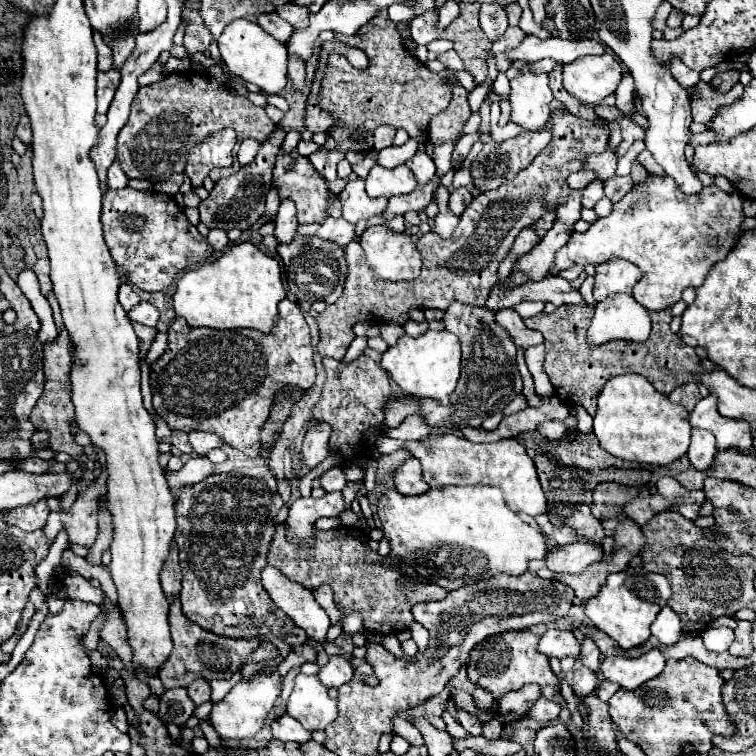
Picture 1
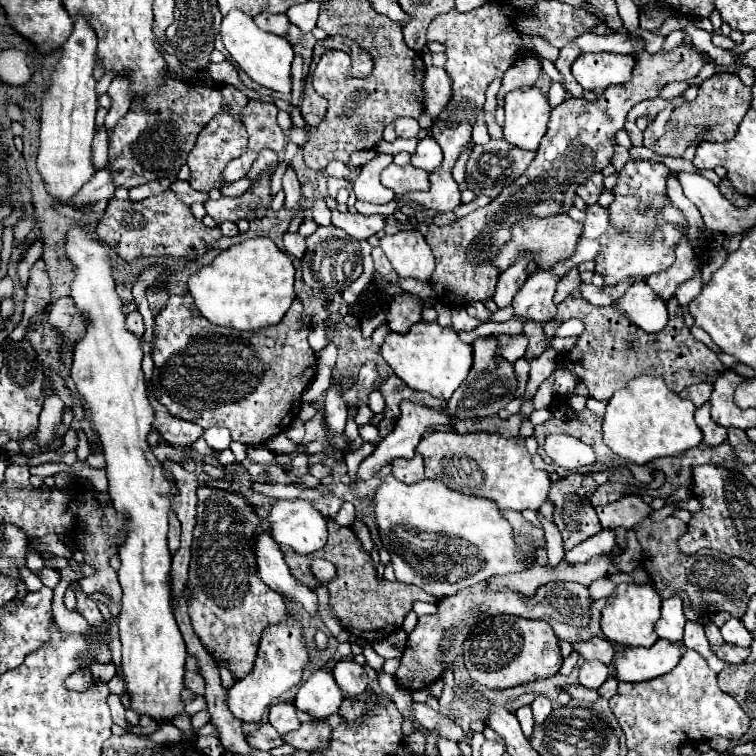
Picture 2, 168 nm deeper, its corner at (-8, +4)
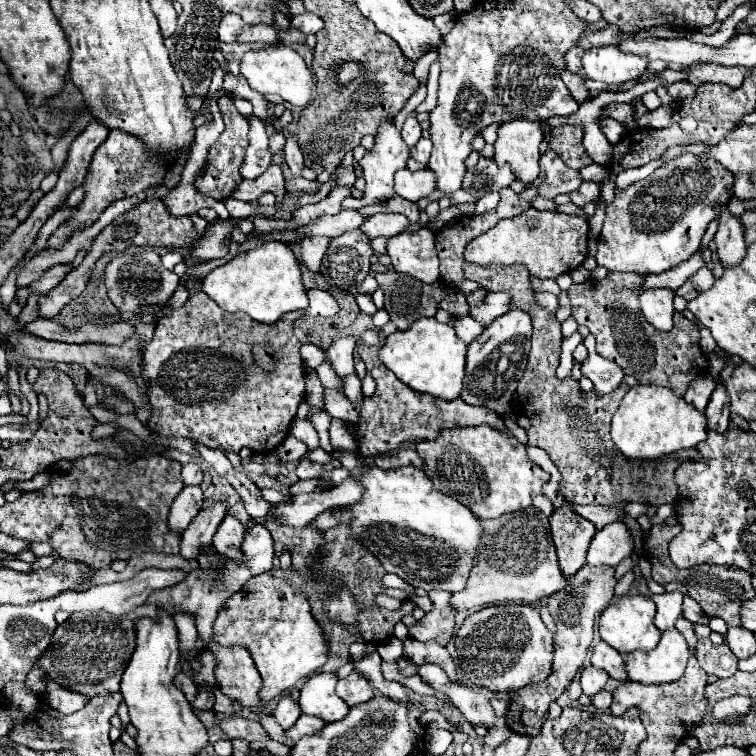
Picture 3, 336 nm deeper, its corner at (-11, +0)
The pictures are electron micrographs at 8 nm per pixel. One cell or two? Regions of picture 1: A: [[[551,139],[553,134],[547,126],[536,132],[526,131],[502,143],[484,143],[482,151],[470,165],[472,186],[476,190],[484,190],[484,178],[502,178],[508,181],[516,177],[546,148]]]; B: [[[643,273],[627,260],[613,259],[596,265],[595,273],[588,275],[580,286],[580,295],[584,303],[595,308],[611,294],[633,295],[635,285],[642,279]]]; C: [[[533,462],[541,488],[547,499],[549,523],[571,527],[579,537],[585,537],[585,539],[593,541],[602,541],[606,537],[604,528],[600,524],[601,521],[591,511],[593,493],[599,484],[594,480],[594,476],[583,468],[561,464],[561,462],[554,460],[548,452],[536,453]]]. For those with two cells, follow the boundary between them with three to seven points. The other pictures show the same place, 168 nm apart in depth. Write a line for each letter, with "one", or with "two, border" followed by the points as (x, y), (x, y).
A: one
B: two, border (592, 274), (594, 280), (592, 294), (596, 303)
C: one

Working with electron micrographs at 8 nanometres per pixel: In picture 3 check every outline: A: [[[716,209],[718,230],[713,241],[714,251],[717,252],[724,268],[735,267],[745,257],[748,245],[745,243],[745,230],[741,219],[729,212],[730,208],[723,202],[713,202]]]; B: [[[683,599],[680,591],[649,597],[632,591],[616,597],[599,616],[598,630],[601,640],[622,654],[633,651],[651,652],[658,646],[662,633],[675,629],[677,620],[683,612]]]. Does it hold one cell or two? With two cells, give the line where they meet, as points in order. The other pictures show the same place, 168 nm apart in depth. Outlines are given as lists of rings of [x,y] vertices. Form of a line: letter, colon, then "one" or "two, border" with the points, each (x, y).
A: one
B: two, border (647, 597), (655, 604), (653, 622), (661, 633)

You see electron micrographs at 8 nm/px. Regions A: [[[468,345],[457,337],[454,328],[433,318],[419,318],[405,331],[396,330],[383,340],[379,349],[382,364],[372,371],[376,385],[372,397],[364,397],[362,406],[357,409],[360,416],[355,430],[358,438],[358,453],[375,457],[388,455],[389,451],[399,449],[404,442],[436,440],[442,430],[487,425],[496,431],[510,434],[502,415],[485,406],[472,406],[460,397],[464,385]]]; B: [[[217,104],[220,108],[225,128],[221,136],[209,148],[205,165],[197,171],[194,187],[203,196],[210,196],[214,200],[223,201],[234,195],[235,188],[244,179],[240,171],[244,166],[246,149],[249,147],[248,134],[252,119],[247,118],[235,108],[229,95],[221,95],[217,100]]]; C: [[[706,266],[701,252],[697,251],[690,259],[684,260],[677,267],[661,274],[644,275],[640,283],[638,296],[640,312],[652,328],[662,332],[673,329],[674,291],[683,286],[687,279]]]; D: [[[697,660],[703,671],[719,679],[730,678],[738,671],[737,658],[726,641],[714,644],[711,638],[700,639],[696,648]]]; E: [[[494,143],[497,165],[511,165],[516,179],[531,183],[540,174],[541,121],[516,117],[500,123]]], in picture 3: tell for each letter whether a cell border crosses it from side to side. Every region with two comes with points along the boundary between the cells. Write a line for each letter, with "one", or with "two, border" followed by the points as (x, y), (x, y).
A: two, border (382, 364), (398, 379), (416, 391), (425, 392), (440, 399), (450, 400), (460, 397)
B: one
C: two, border (674, 290), (669, 287), (654, 287), (640, 291)
D: one
E: one

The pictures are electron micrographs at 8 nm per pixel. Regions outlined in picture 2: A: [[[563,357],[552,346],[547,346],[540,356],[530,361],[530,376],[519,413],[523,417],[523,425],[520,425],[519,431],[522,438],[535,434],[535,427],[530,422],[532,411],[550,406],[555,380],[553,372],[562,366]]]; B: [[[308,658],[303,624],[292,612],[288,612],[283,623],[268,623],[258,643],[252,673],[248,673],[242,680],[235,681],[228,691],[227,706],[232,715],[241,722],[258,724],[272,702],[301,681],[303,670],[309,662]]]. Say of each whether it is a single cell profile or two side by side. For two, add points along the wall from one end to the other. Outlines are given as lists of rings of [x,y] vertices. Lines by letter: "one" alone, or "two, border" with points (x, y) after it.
A: two, border (552, 375), (537, 388), (532, 396), (531, 402), (535, 408)
B: one

